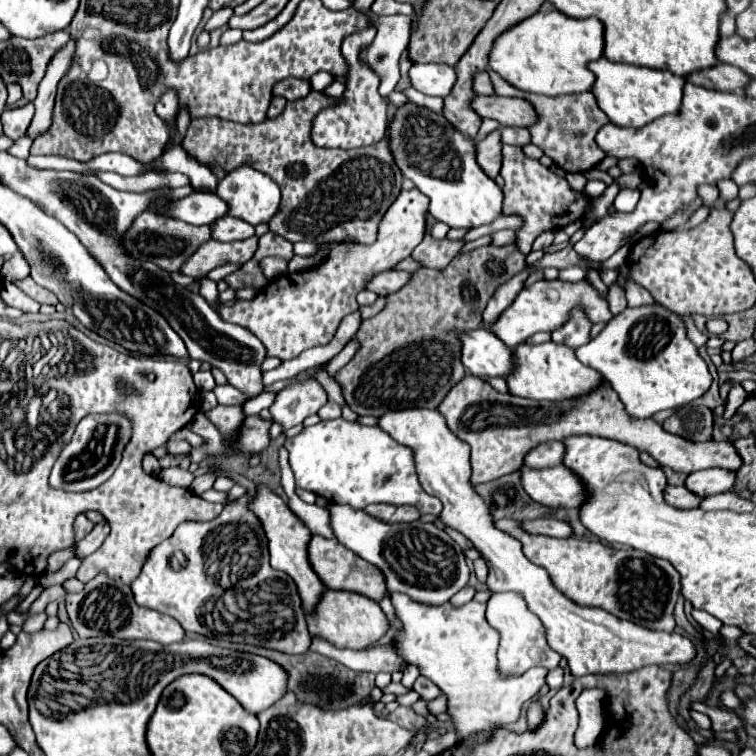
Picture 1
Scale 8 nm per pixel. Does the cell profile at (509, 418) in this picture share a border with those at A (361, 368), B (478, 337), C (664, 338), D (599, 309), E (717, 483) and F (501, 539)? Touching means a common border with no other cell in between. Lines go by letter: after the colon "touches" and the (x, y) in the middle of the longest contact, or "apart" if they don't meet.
A: touches (450, 389)
B: touches (475, 375)
C: touches (622, 402)
D: apart
E: touches (711, 468)
F: touches (460, 440)

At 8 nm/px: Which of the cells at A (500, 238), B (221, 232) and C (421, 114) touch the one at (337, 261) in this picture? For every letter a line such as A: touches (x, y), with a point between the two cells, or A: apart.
A: apart
B: apart
C: touches (425, 195)

